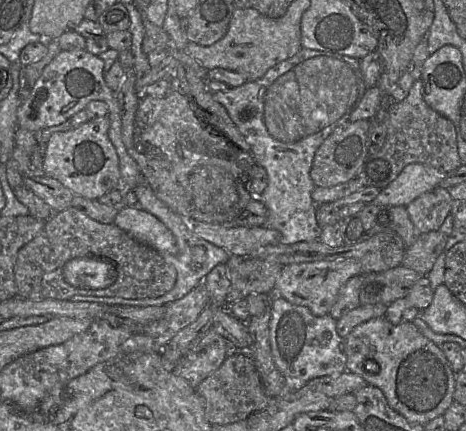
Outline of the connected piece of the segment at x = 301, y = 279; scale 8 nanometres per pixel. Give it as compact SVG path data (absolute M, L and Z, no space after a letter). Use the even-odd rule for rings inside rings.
M353 258L287 264L277 277L274 292L291 304L304 306L320 317L329 314L339 289L349 279L360 274L361 264Z

